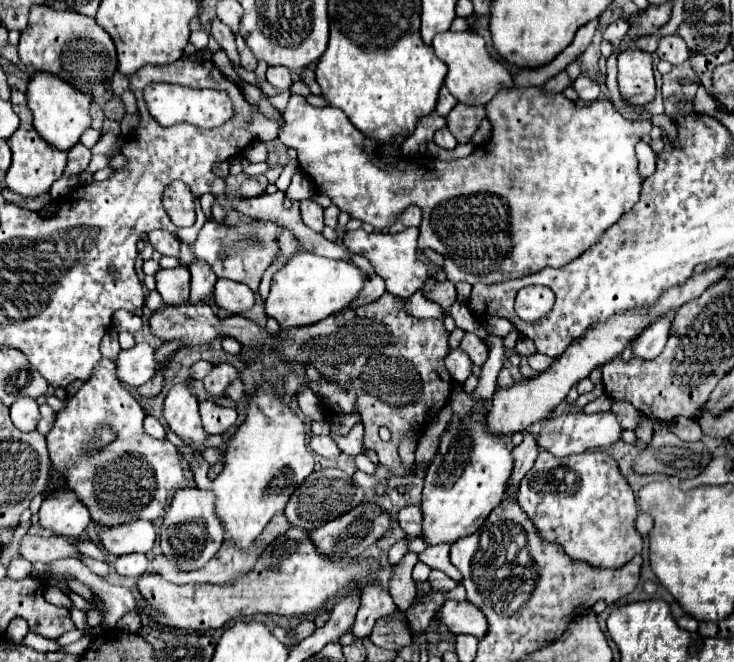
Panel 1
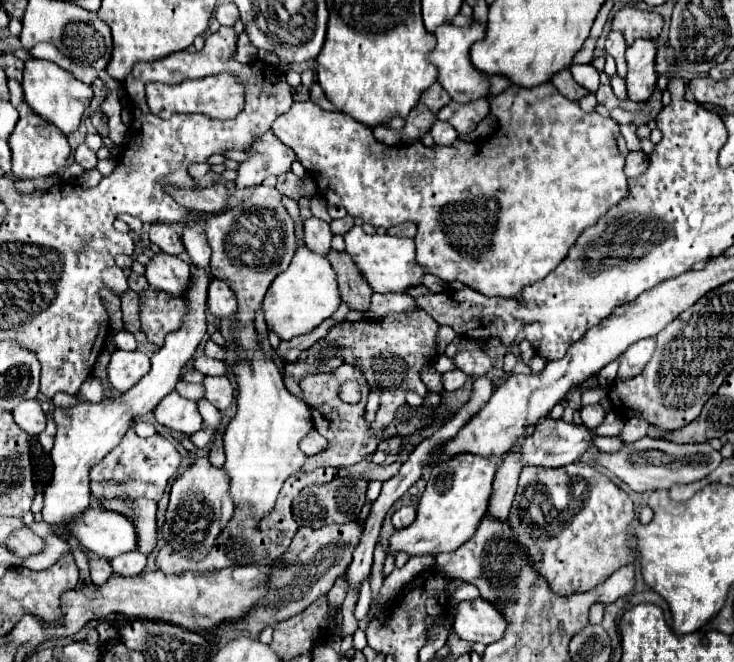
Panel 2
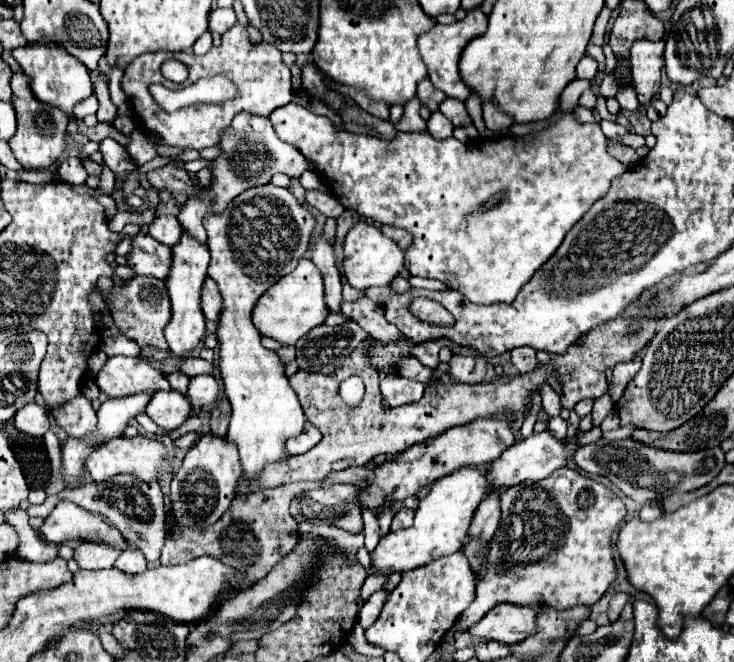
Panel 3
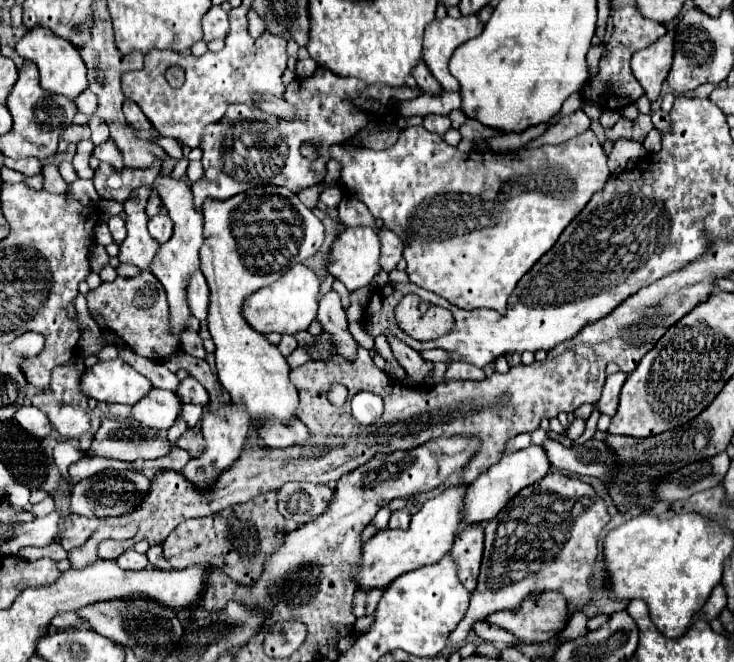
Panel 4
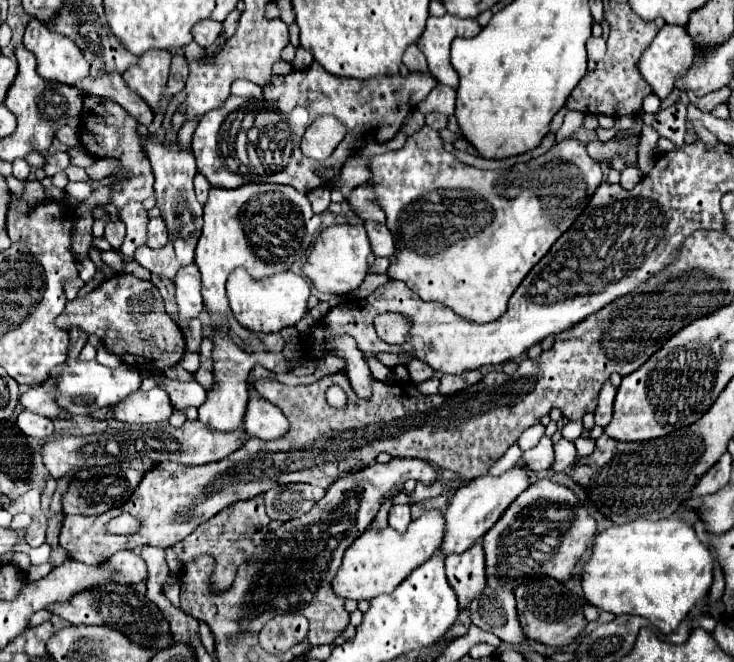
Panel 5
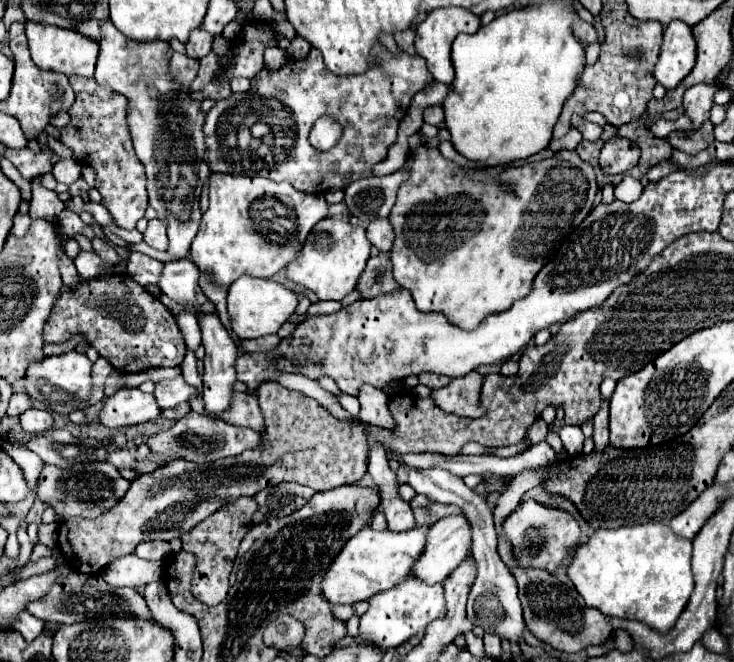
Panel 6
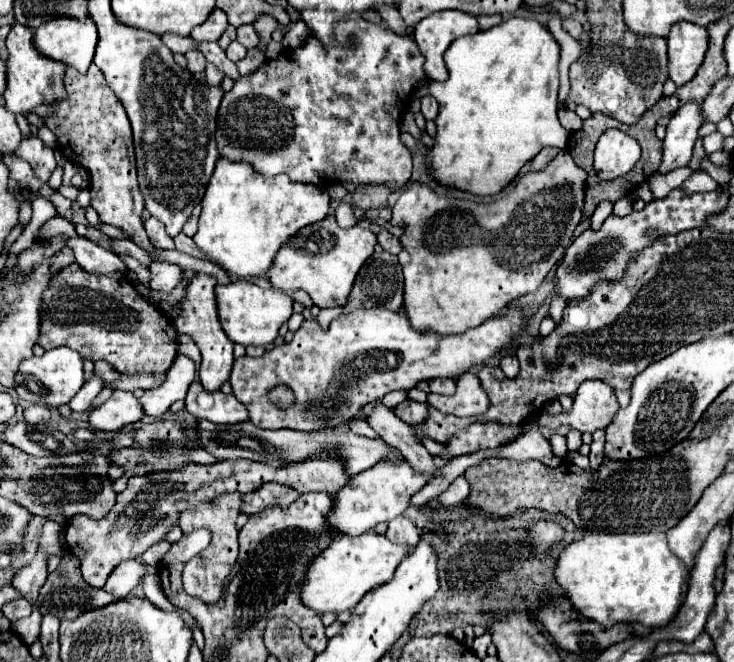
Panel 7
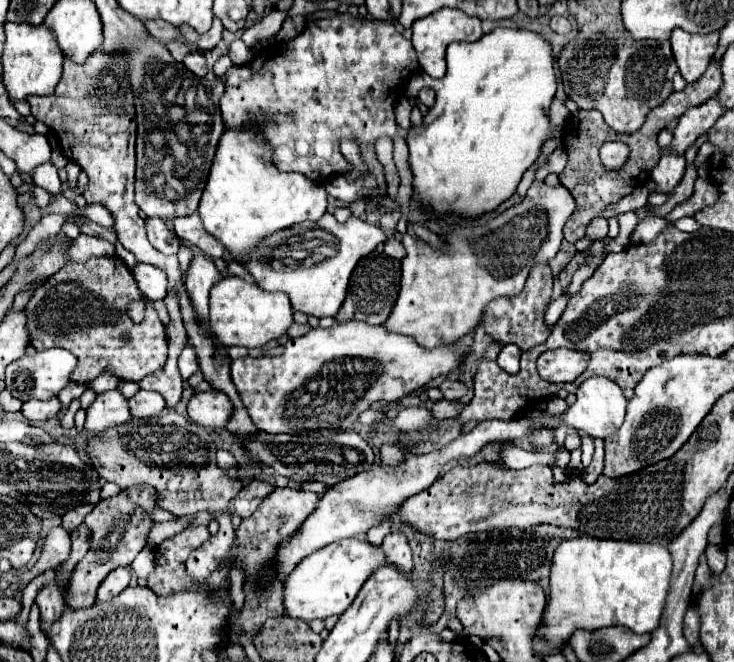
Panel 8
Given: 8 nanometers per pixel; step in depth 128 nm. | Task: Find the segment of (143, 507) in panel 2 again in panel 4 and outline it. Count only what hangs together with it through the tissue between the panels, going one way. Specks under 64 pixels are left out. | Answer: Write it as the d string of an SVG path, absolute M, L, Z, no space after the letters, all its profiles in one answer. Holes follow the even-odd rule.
M102 470L86 480L80 480L70 494L70 512L82 516L122 516L132 512L148 494L150 480L138 470ZM150 546L150 550L146 552L146 556L148 556L148 560L150 560L150 564L152 564L154 568L164 568L164 570L172 568L172 566L168 564L168 560L164 560L162 546Z

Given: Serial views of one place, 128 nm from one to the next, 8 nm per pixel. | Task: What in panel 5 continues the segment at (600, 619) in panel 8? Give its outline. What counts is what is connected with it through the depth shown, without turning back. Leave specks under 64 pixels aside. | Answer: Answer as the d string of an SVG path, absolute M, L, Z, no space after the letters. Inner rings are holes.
M666 518L658 522L634 520L624 526L610 526L596 536L592 556L582 570L582 592L590 604L614 616L642 616L658 626L664 634L670 634L688 616L696 602L708 594L712 584L712 566L714 560L710 550L696 538L694 528L684 524L680 518Z

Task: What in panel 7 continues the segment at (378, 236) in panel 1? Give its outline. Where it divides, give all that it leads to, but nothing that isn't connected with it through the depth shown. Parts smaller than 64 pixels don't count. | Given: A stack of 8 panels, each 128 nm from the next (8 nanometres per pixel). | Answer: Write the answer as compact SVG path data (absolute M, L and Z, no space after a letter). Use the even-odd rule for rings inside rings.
M328 216L324 222L316 222L316 238L318 242L322 240L330 240L330 246L336 244L336 248L332 248L332 252L318 252L318 254L312 254L312 252L304 252L304 248L296 248L296 244L286 244L284 248L280 248L280 252L276 254L276 260L272 262L272 270L266 272L268 276L268 282L272 284L272 288L278 288L278 290L304 290L314 306L318 308L334 308L334 306L344 306L346 304L346 298L352 290L352 284L354 284L354 278L360 270L360 266L372 256L374 252L374 246L378 244L376 240L376 234L368 228L362 228L362 226L352 226L352 228L340 228L336 224L336 218L334 216Z

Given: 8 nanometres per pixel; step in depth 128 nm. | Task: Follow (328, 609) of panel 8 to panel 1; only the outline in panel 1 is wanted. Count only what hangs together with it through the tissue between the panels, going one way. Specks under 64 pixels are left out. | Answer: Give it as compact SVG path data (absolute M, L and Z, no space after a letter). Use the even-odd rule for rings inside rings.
M460 390L452 400L454 418L448 430L440 436L438 454L432 458L422 490L420 510L424 512L422 538L428 546L452 544L468 534L474 534L488 514L504 500L506 482L512 474L512 446L506 438L492 436L486 430L486 406L476 402L472 394Z

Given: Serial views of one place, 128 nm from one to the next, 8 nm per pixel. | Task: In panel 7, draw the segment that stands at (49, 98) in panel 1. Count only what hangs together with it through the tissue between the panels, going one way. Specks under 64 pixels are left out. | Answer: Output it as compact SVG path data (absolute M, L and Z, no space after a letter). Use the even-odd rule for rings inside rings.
M50 20L34 30L34 44L40 54L74 66L78 72L86 72L98 42L96 24L88 20Z

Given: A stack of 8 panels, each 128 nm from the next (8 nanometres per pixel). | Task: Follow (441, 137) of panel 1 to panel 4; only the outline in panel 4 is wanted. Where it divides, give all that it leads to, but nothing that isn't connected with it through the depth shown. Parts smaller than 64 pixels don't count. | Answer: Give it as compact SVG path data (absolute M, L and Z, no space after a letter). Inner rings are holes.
M430 114L424 118L424 128L434 132L434 134L444 134L450 128L450 118L448 116L438 116L438 114Z

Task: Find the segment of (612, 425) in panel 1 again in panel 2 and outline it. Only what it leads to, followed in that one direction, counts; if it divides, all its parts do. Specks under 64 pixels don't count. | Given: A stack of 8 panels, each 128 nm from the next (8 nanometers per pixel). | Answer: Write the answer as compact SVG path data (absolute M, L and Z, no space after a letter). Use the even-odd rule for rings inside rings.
M544 420L542 424L536 424L536 430L532 436L524 438L524 448L522 442L518 446L520 460L524 460L524 466L540 466L540 468L560 468L566 464L576 462L588 448L592 446L592 432L582 424L570 424L564 420Z

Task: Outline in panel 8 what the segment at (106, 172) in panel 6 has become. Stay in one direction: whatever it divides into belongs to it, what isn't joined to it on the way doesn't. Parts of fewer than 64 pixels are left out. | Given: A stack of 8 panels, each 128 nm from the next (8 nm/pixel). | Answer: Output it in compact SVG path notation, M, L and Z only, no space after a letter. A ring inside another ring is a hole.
M100 48L92 52L92 56L84 64L72 64L72 60L64 60L64 74L60 84L56 86L56 92L50 96L28 96L26 100L30 104L30 114L44 122L48 128L52 128L60 140L62 152L68 160L76 162L88 176L88 186L84 188L82 196L88 204L100 202L104 204L116 224L114 230L118 234L118 240L122 246L132 252L142 263L152 264L156 268L162 268L168 276L168 292L176 292L180 296L180 310L182 320L188 332L188 344L196 350L198 368L204 374L204 380L214 388L224 392L234 406L234 412L226 424L226 430L232 432L232 436L252 436L258 428L252 424L248 410L244 410L244 404L236 392L236 386L230 378L230 358L216 366L216 342L210 336L210 332L196 320L196 312L192 312L192 302L188 300L188 292L182 284L182 272L176 256L160 254L146 238L144 220L138 216L138 206L134 202L134 166L136 166L136 108L134 108L134 96L132 88L128 88L128 64L120 60L120 56L104 56Z

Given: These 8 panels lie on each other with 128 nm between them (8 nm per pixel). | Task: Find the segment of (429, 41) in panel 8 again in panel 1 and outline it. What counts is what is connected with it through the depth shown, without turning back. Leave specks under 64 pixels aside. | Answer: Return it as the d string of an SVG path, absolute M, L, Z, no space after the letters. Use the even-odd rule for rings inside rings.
M440 32L434 36L434 52L436 56L448 66L448 74L444 78L444 86L452 92L452 96L468 106L484 106L492 100L492 96L500 88L512 88L512 76L510 72L488 54L486 42L476 32Z

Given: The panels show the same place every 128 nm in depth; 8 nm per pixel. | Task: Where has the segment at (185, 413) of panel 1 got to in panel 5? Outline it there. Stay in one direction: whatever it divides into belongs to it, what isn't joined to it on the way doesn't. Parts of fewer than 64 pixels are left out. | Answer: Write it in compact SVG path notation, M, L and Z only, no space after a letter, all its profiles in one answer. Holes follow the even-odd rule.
M152 388L148 392L136 390L128 400L120 400L120 404L114 404L114 418L126 424L162 424L168 422L168 416L172 414L172 404L168 400L168 394L162 388Z

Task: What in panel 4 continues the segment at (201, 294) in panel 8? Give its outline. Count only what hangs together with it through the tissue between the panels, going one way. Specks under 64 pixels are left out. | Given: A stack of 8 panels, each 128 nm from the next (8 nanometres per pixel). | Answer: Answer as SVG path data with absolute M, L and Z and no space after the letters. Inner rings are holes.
M234 404L218 408L218 410L206 410L202 416L202 434L206 440L206 452L198 458L192 458L182 474L196 486L200 488L208 488L228 466L232 466L240 454L240 450L244 448L244 440L248 438L248 412L244 412L244 408L236 408Z

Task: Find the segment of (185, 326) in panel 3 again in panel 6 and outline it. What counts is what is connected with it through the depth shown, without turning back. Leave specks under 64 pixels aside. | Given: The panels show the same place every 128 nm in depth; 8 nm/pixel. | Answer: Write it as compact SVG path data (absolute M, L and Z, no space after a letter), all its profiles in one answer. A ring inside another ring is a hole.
M108 20L104 22L104 28L100 30L100 52L98 52L98 60L96 60L96 74L94 78L104 84L114 88L116 92L120 92L126 100L128 100L128 128L132 134L132 142L134 142L134 150L136 156L142 160L144 170L146 170L146 188L148 188L148 198L152 208L156 210L156 216L160 220L166 222L168 228L168 238L170 238L170 246L168 252L176 256L176 260L186 258L190 252L190 244L198 232L200 226L200 206L198 206L198 198L202 192L202 186L206 184L208 176L210 176L210 168L208 164L204 164L204 118L206 112L202 110L202 102L192 100L190 98L190 86L182 86L178 84L172 76L170 76L170 56L172 56L172 48L168 42L162 40L150 40L150 42L136 42L136 40L128 40L128 36L124 36L120 30L116 30Z

